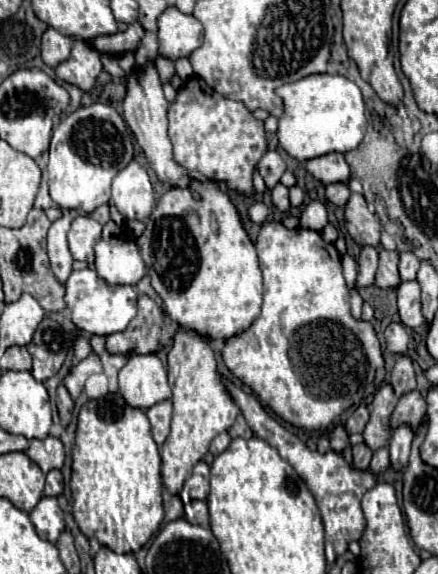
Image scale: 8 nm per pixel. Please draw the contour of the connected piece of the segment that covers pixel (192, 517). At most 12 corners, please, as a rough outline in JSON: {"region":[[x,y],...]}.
{"region":[[195,500],[184,505],[184,517],[209,527],[208,506]]}

